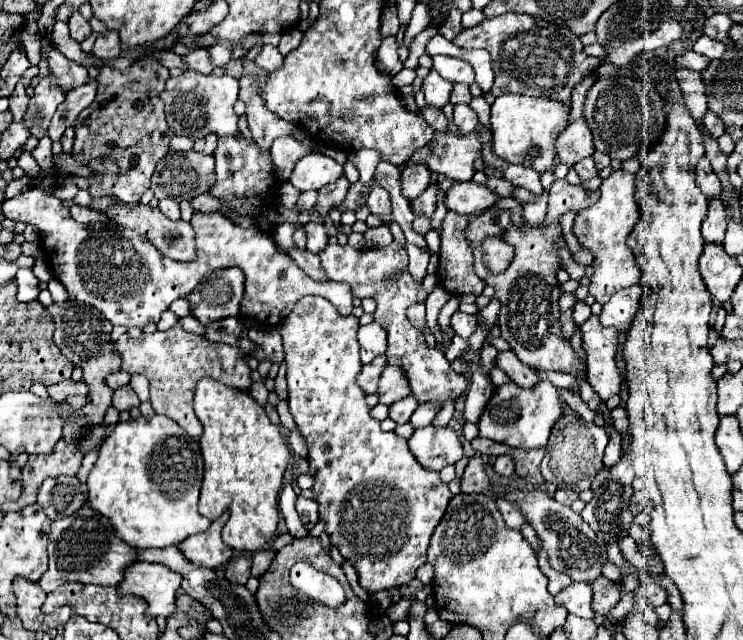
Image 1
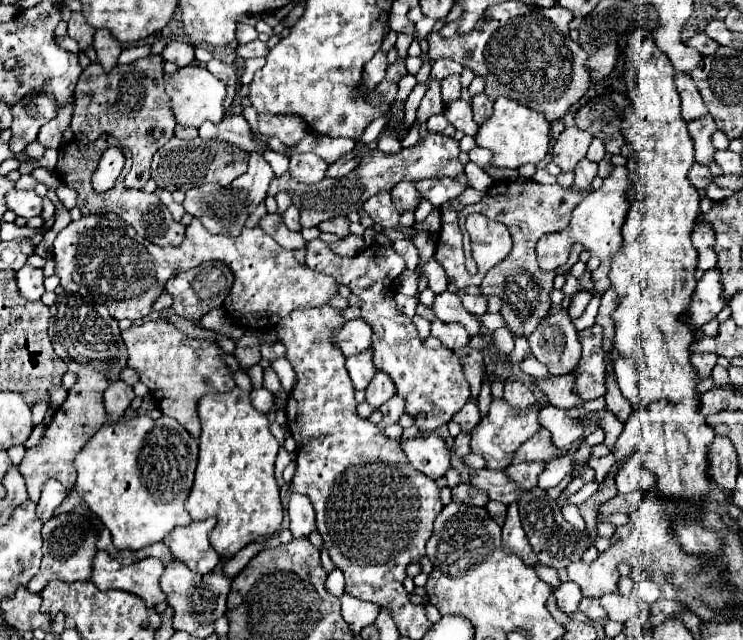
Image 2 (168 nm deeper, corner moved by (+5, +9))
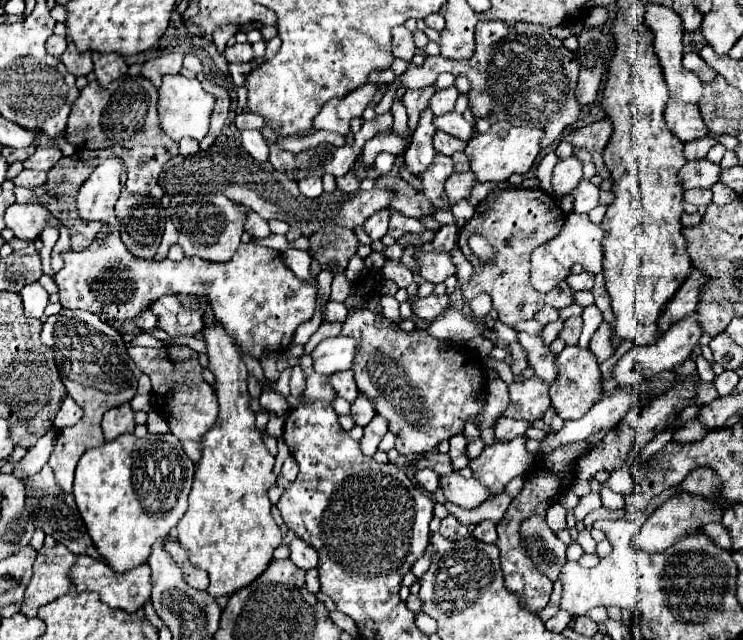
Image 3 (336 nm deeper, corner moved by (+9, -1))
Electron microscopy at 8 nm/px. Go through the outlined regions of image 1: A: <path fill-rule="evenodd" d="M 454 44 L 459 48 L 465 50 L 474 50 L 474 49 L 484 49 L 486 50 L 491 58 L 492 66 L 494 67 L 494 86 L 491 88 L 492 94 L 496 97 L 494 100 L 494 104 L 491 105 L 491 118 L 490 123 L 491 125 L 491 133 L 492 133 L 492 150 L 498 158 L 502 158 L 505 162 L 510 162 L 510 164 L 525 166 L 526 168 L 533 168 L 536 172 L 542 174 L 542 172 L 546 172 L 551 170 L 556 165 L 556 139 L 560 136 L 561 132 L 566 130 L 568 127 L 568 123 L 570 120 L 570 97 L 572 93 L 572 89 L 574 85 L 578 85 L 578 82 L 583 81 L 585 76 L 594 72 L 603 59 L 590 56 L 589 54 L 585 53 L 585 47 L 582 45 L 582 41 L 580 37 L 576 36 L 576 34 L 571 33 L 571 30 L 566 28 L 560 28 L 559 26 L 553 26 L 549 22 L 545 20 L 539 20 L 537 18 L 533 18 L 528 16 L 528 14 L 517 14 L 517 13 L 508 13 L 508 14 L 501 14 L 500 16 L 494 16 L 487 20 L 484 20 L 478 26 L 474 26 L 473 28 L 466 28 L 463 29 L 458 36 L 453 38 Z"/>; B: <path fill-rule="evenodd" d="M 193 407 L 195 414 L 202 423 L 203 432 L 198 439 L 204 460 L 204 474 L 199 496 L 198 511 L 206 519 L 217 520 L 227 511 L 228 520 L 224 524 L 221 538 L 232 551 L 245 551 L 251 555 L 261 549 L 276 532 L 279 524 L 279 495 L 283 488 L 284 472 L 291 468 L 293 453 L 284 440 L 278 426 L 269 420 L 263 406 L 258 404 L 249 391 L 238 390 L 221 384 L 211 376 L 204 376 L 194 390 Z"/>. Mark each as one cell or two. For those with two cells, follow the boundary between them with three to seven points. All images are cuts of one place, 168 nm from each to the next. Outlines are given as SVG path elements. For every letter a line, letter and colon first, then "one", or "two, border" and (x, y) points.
A: two, border (496, 97), (501, 93), (507, 92), (547, 95), (562, 101), (568, 107)
B: one

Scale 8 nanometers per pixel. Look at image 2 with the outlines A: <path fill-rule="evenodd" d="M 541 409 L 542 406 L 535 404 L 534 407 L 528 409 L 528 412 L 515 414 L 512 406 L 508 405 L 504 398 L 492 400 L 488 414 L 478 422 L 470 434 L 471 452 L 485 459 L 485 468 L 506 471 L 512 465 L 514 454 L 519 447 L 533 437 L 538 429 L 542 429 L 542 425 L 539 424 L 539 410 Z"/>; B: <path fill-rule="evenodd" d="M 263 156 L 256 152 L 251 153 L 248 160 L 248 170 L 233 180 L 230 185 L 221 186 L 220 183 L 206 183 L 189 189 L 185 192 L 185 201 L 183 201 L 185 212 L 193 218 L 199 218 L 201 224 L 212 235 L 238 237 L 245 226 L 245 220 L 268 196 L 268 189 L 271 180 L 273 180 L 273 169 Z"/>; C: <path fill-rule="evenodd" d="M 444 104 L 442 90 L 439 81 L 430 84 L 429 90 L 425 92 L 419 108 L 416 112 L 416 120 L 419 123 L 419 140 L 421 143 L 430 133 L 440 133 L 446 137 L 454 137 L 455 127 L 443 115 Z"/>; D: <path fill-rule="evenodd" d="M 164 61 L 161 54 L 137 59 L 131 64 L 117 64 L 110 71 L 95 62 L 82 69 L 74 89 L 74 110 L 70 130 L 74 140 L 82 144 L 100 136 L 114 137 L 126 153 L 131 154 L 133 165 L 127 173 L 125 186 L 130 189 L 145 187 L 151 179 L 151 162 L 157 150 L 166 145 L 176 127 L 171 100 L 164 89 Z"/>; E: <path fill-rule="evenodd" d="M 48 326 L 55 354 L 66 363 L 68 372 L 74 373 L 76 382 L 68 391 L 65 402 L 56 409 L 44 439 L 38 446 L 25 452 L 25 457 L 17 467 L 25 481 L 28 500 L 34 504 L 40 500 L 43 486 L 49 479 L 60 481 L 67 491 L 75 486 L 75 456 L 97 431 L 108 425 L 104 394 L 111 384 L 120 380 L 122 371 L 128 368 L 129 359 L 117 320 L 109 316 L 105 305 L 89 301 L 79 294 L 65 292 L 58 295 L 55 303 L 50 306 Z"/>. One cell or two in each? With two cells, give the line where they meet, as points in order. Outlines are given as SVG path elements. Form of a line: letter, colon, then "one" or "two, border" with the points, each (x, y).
A: one
B: one
C: two, border (442, 114), (432, 114), (426, 120), (426, 128), (429, 131)
D: one
E: one

